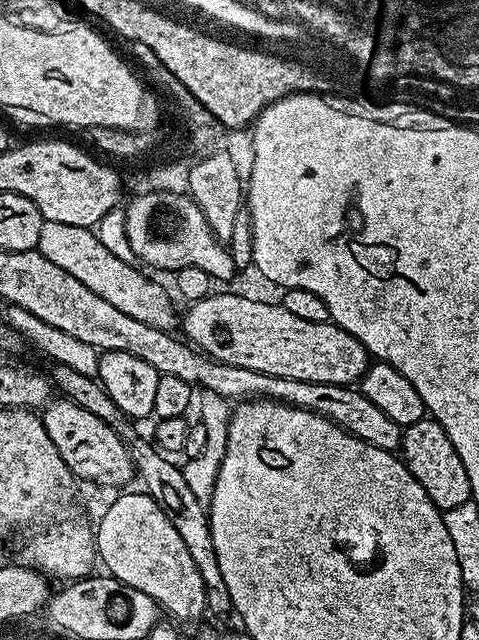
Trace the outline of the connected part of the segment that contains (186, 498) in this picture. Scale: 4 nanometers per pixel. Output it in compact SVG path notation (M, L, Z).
M141 439L135 445L128 448L131 456L133 470L137 480L141 481L143 490L150 495L158 507L161 507L162 513L166 519L173 524L174 529L180 534L183 543L190 552L190 557L194 560L195 566L198 567L199 575L202 576L202 583L206 591L205 610L212 613L213 622L224 623L229 616L234 613L234 606L230 599L230 591L226 587L226 579L222 579L222 567L218 567L218 555L214 551L214 539L208 526L208 514L205 506L196 499L191 488L189 488L181 466L172 463L171 458L165 457L156 447L147 440Z

